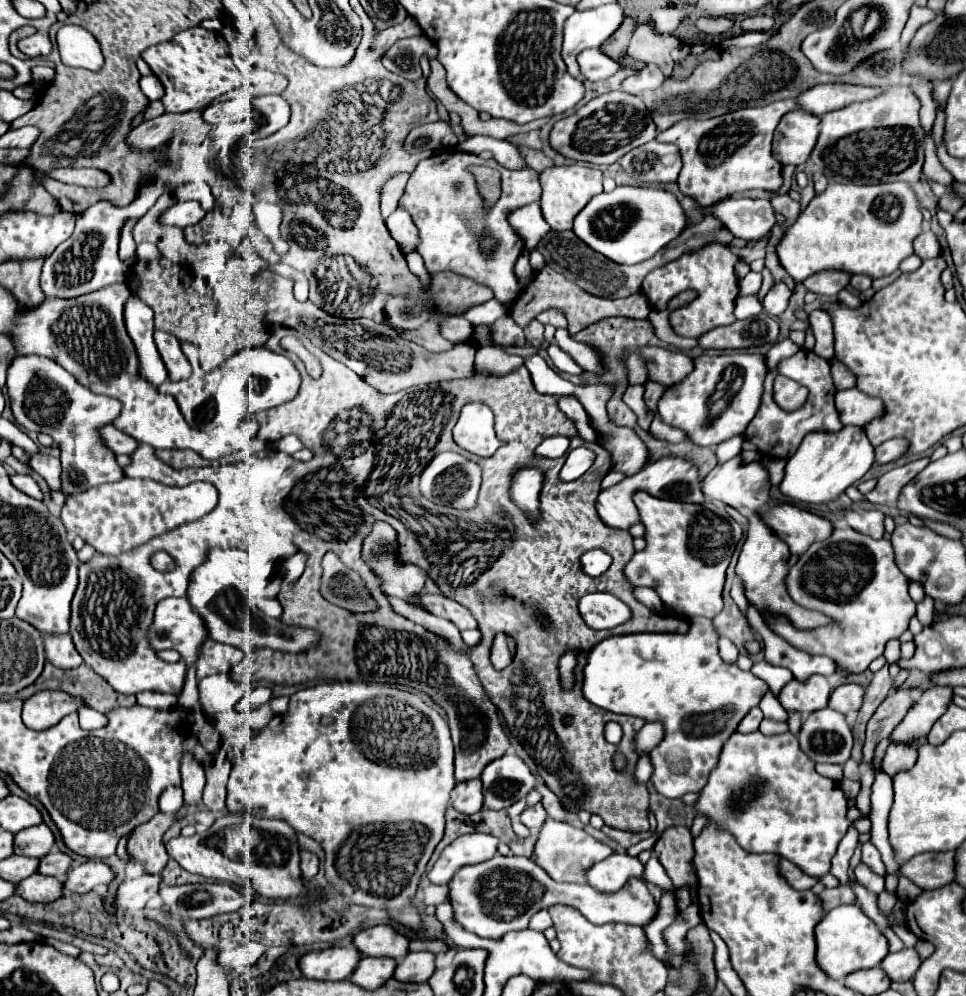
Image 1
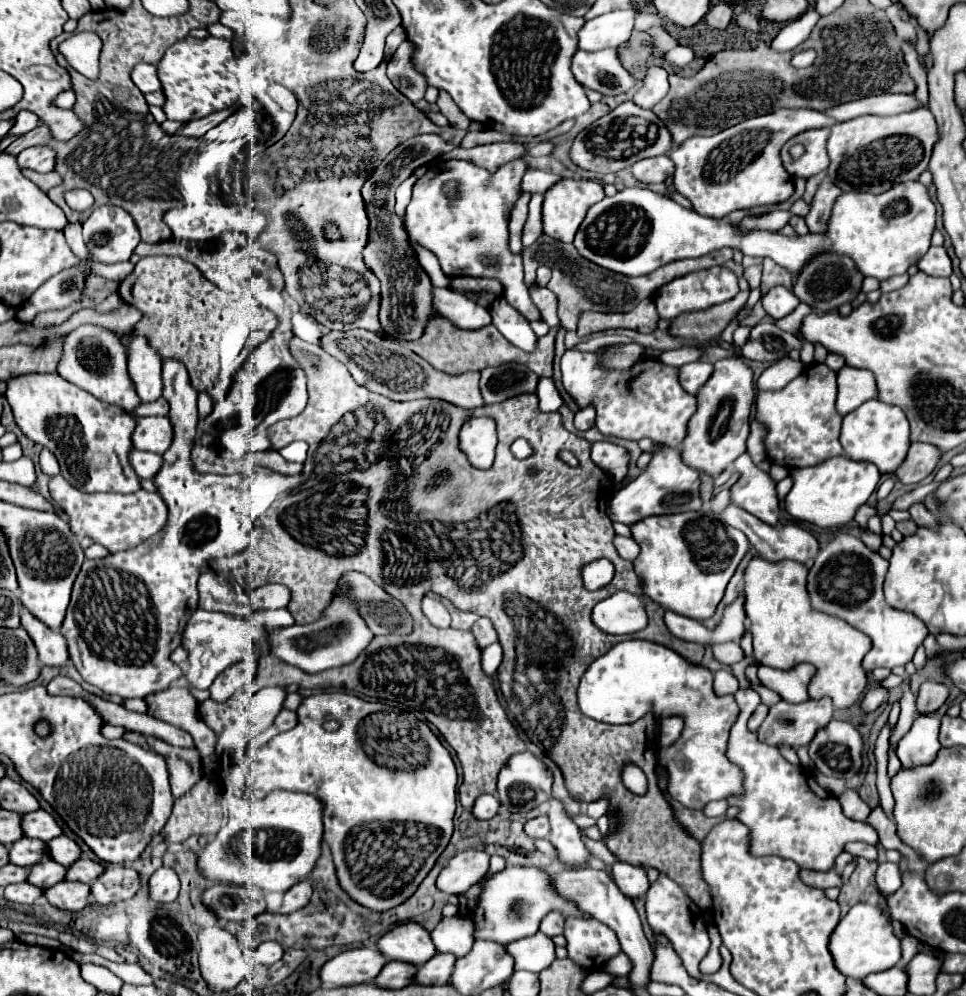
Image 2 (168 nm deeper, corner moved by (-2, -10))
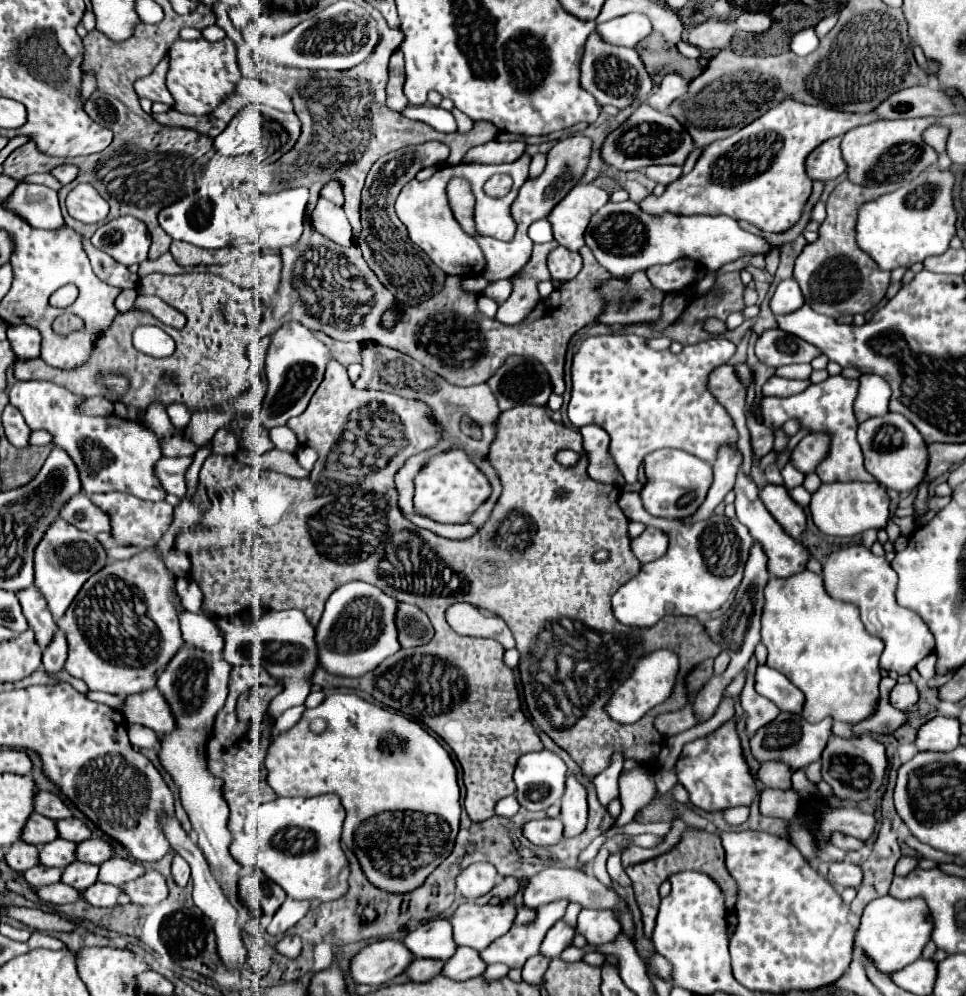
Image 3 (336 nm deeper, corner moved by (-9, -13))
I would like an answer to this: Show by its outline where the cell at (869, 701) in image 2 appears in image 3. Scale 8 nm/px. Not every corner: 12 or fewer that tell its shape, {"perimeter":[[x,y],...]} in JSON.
{"perimeter":[[916,683],[896,685],[890,703],[908,711],[918,703]]}

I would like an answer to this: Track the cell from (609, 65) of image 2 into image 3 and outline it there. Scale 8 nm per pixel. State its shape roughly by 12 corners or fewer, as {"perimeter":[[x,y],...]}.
{"perimeter":[[586,41],[580,83],[600,107],[652,91],[636,49]]}

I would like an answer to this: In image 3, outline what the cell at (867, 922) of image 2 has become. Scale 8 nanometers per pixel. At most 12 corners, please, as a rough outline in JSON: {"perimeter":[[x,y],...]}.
{"perimeter":[[924,899],[866,907],[856,947],[880,971],[922,957],[934,923]]}

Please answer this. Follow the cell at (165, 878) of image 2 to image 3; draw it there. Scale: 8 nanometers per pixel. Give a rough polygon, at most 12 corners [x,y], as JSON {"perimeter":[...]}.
{"perimeter":[[174,855],[172,875],[178,885],[190,879],[190,865],[180,855]]}

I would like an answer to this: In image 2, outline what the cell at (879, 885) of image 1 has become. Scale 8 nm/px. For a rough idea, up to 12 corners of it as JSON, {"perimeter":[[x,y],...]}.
{"perimeter":[[881,862],[875,882],[881,894],[897,892],[901,874],[897,864]]}

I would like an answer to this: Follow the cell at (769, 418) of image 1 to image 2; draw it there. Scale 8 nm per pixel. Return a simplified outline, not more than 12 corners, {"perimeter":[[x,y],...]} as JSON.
{"perimeter":[[809,364],[757,392],[765,452],[789,468],[843,454],[837,374]]}

